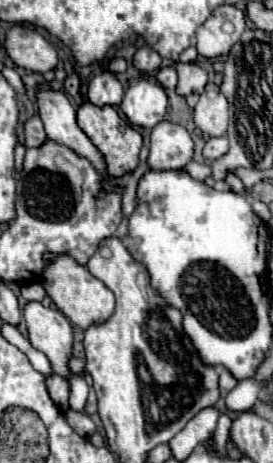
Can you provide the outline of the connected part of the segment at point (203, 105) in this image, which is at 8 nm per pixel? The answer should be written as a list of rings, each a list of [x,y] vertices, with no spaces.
[[[208,83],[200,95],[198,105],[194,107],[196,127],[210,137],[224,137],[228,127],[228,101],[222,95],[220,87]]]

